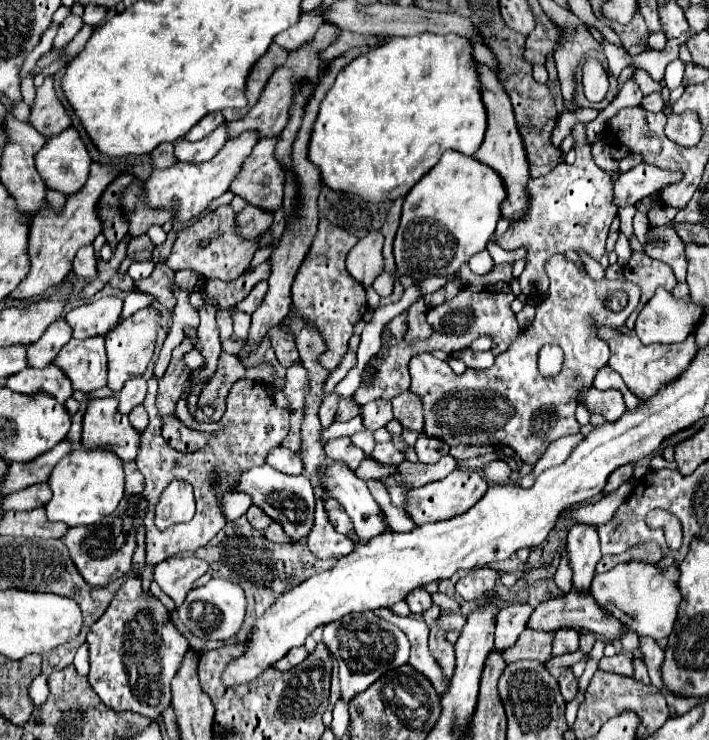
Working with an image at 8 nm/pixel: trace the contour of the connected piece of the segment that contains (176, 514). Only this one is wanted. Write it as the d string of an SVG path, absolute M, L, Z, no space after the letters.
M171 481L167 489L161 493L159 503L155 507L155 527L159 531L191 521L195 513L195 499L193 487L187 481Z

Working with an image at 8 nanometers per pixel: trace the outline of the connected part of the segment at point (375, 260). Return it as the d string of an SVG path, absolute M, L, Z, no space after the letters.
M373 231L357 241L357 245L349 251L345 267L349 275L359 281L363 287L369 287L377 275L383 273L383 235Z

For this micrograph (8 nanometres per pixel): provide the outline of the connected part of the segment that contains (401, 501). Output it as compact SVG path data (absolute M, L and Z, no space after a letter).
M397 485L397 487L391 487L389 489L389 495L391 495L391 501L393 501L393 505L397 505L397 507L405 507L405 493L407 491L411 491L411 489L407 489L407 487L403 487L403 485Z

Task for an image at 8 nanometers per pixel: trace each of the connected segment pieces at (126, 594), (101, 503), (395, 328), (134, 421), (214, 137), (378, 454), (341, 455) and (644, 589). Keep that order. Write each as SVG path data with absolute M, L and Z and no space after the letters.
M139 577L125 579L125 583L115 593L111 605L103 613L103 617L91 625L87 633L89 645L89 665L91 671L87 675L89 685L101 697L101 701L113 711L135 711L145 717L159 717L171 703L171 679L181 667L181 659L189 649L189 641L177 631L175 623L169 619L169 611L165 605L141 587Z
M75 449L65 455L49 475L49 487L53 491L51 501L45 505L49 521L61 521L67 527L93 525L105 515L117 509L123 499L123 463L111 451L85 451Z
M407 311L399 313L395 319L391 319L387 325L385 325L397 339L403 339L405 331L407 331Z
M135 407L135 411L131 411L131 415L129 415L129 423L141 433L141 431L147 427L147 415L145 415L145 409L143 409L143 407Z
M225 125L217 127L217 131L213 131L209 137L195 143L187 139L179 139L175 141L175 159L179 163L205 163L221 149L221 145L225 145L225 141L227 141Z
M391 443L375 445L375 449L367 457L379 465L399 465L403 461L403 453L399 453Z
M341 437L341 439L327 441L325 447L323 447L323 451L325 451L325 455L329 459L343 461L351 471L355 471L357 465L365 459L365 453L359 447L355 447L349 437Z
M631 559L619 563L607 573L595 575L591 583L591 595L613 617L629 625L633 631L637 631L639 637L653 637L655 641L663 641L673 631L673 623L677 619L677 607L681 603L679 569L675 563L665 569L659 569L657 563Z

